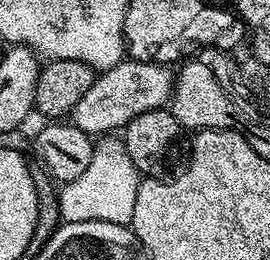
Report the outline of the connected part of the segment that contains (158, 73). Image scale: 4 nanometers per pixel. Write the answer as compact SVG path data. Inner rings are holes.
M125 58L123 63L97 74L94 85L90 85L82 101L74 105L70 122L93 137L119 132L127 123L134 121L138 113L164 107L172 98L173 82L173 72L171 70L168 72L160 61Z

